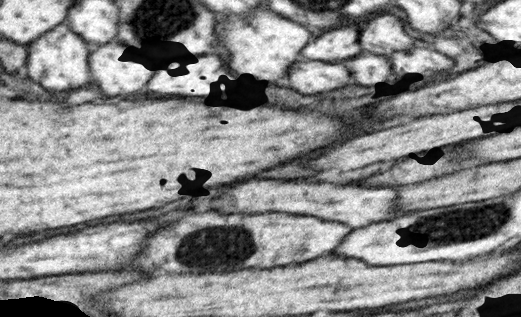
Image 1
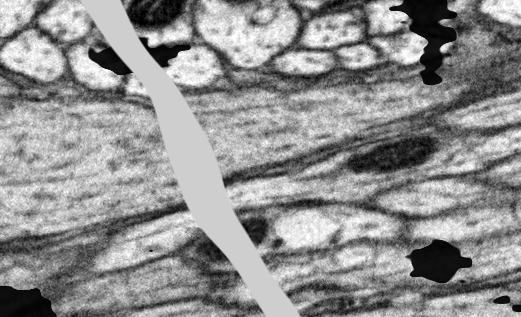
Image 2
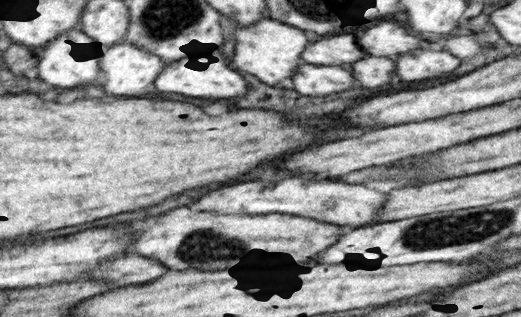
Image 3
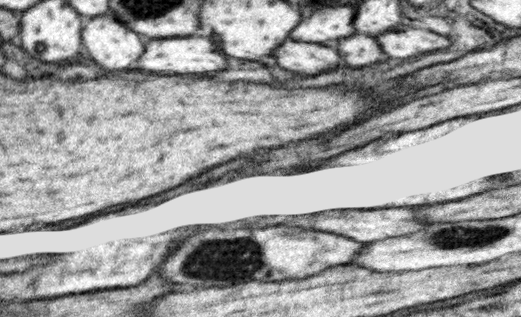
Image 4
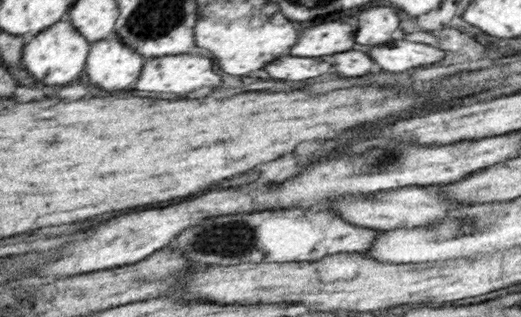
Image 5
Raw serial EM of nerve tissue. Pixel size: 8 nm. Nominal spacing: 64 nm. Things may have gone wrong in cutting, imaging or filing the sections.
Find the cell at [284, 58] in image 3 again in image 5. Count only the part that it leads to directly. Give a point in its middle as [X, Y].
[247, 36]

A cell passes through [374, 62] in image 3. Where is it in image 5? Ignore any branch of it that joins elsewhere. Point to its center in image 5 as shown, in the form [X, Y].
[352, 64]

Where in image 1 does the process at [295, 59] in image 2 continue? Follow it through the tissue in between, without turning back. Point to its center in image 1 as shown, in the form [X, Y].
[308, 78]

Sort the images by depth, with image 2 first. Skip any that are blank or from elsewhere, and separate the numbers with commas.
2, 5, 4, 1, 3

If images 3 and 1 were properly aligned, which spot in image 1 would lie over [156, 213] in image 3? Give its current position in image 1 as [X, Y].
[156, 215]

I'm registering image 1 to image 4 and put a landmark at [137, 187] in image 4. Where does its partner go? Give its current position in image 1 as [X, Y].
[139, 198]

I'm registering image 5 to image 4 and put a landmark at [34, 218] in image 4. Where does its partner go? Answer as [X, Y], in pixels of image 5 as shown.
[32, 222]

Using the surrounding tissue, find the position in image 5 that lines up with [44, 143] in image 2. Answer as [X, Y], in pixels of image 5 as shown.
[43, 142]

